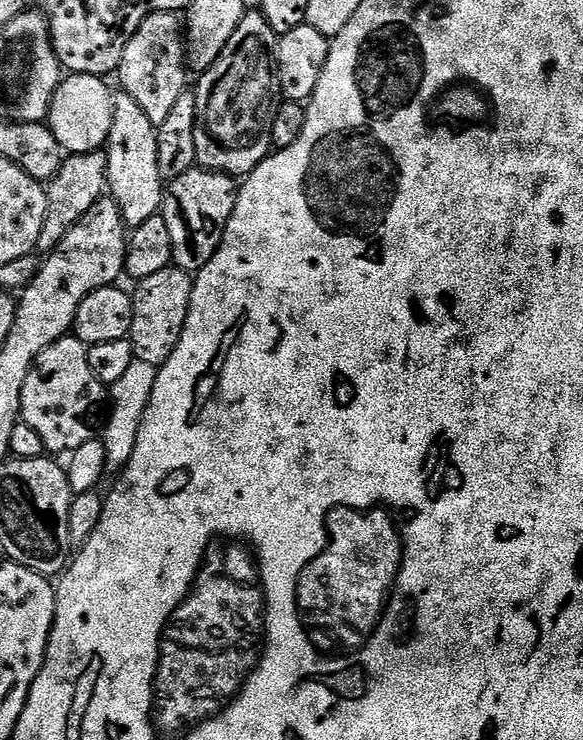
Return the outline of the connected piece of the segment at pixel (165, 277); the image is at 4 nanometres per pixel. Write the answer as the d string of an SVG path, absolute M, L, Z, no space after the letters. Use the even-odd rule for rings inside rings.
M173 266L158 270L158 274L135 285L136 292L131 293L134 322L130 326L128 339L132 342L137 360L150 362L150 366L159 369L170 358L170 354L174 354L174 346L178 346L178 338L182 338L182 330L186 326L193 279L193 273Z

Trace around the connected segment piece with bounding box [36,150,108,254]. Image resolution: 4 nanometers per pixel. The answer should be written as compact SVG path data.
M107 151L77 152L69 155L62 170L58 170L58 174L54 174L54 178L47 181L46 191L46 222L42 222L42 234L36 247L41 253L44 251L44 254L51 254L56 251L58 242L62 242L62 238L66 238L71 228L83 218L86 210L90 210L90 206L94 206L94 202L98 202L108 192Z

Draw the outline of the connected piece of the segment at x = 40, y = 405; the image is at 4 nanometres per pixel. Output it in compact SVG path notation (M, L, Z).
M69 334L36 356L22 386L20 415L23 423L34 426L49 453L71 454L82 442L90 442L97 435L109 396L109 389L90 370L88 345Z

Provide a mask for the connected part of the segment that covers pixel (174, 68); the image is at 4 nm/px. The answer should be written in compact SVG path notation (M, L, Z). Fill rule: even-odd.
M151 12L138 26L134 38L126 46L122 54L122 62L118 69L118 77L125 95L128 95L142 106L146 118L159 126L166 122L170 109L178 103L178 98L189 87L190 71L185 63L185 29L182 20L174 12Z

